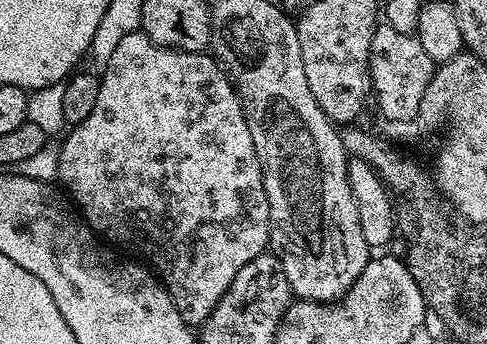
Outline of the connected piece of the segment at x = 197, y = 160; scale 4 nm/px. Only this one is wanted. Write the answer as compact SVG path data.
M142 32L125 36L115 46L110 60L102 68L99 79L98 101L95 102L90 116L86 116L86 120L82 120L77 126L71 127L63 135L64 143L59 143L60 155L56 173L59 185L62 190L62 185L64 185L63 193L69 199L72 197L76 201L75 209L88 223L93 234L99 236L105 243L121 242L122 245L129 246L134 253L141 254L141 256L136 256L143 259L154 271L156 277L163 282L170 300L174 300L174 308L178 308L184 323L189 328L199 328L204 325L210 312L214 312L218 300L222 300L222 296L226 292L226 288L230 288L234 276L238 276L238 272L242 272L242 268L246 264L250 264L250 260L265 253L270 246L268 240L268 232L272 228L270 204L266 200L266 188L262 184L262 172L258 164L258 156L254 152L254 140L250 140L250 128L246 124L240 95L237 94L236 87L224 67L211 53L191 54L185 50L171 50L168 46L160 46L158 43L150 41Z

